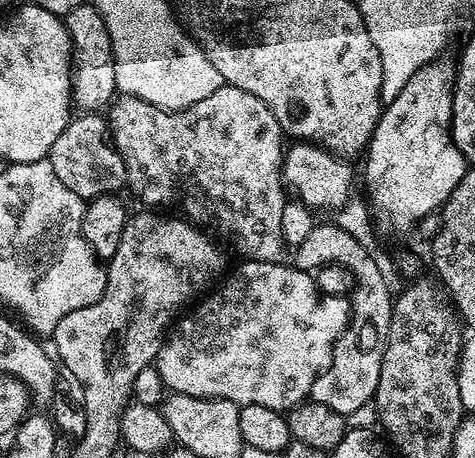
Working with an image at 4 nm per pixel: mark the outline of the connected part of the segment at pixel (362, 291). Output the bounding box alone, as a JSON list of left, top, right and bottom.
[292,221,394,417]

